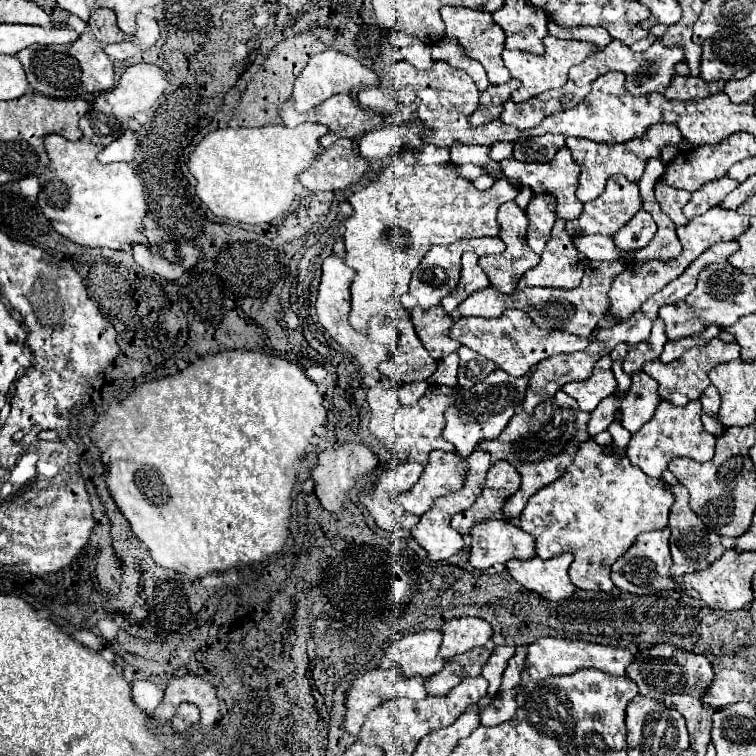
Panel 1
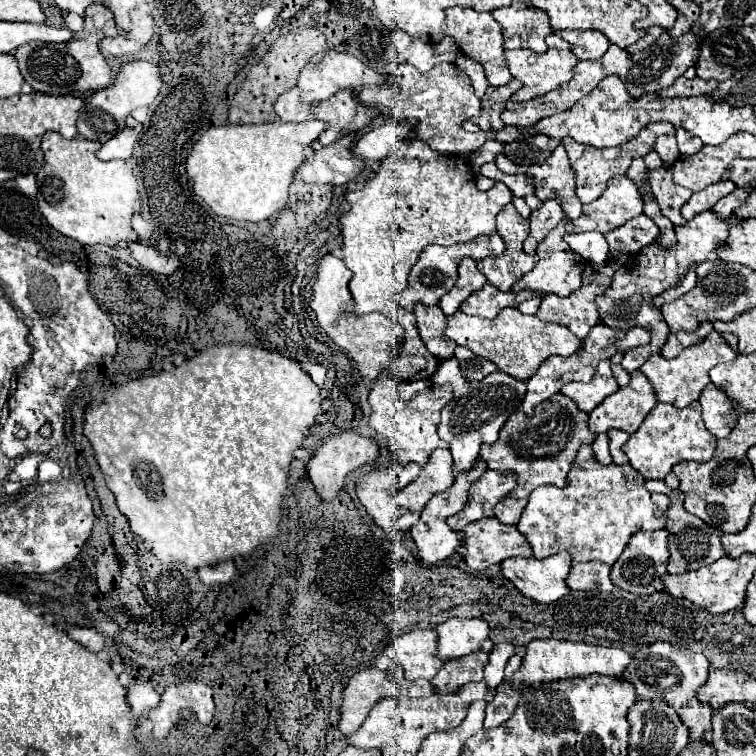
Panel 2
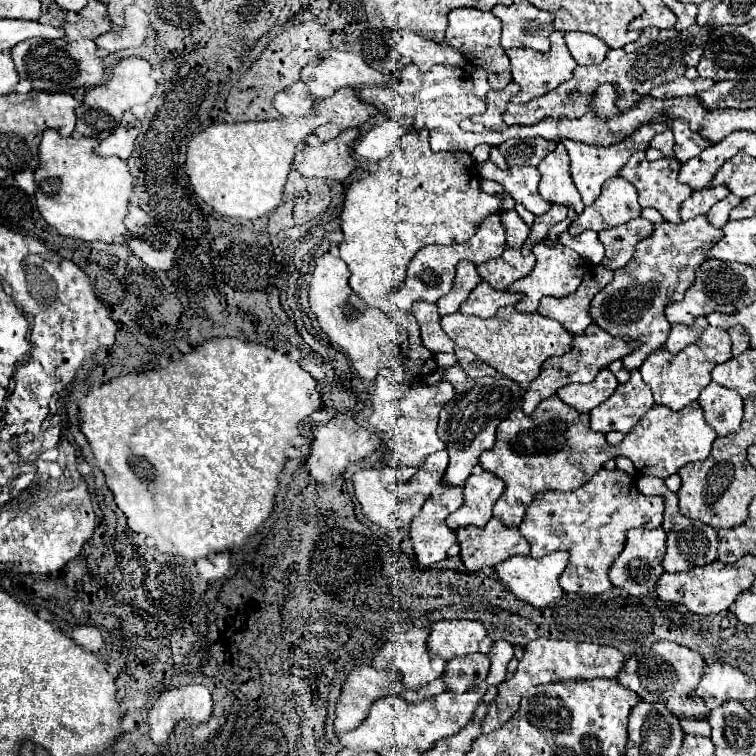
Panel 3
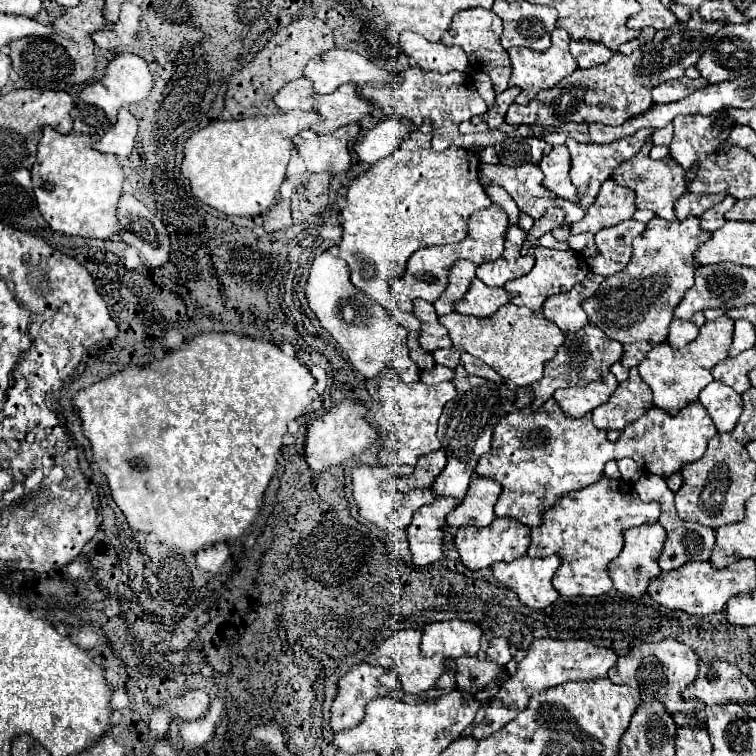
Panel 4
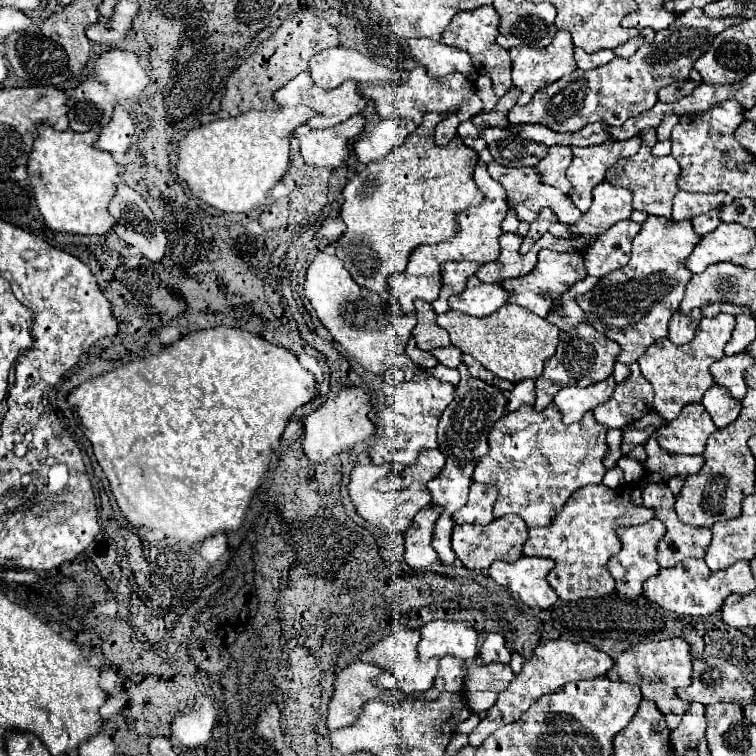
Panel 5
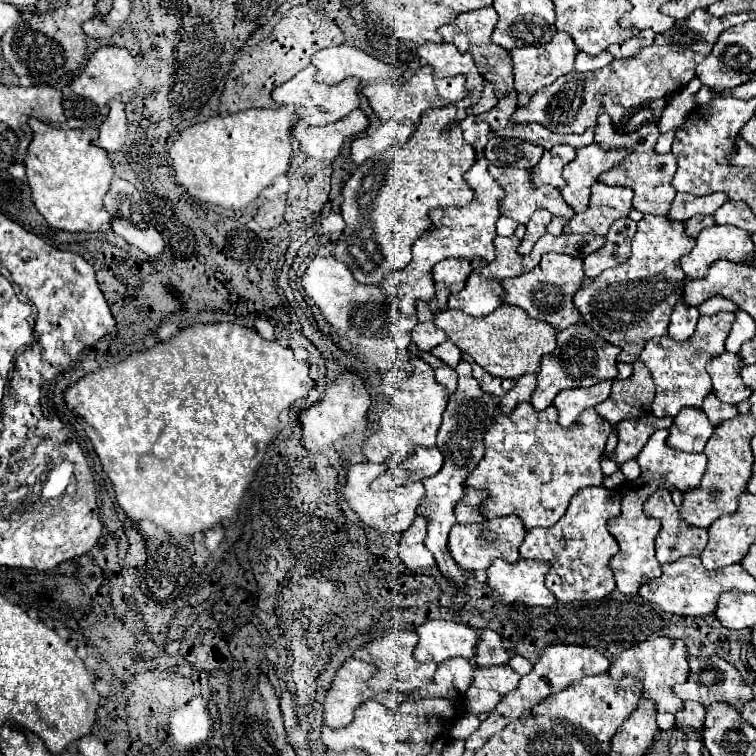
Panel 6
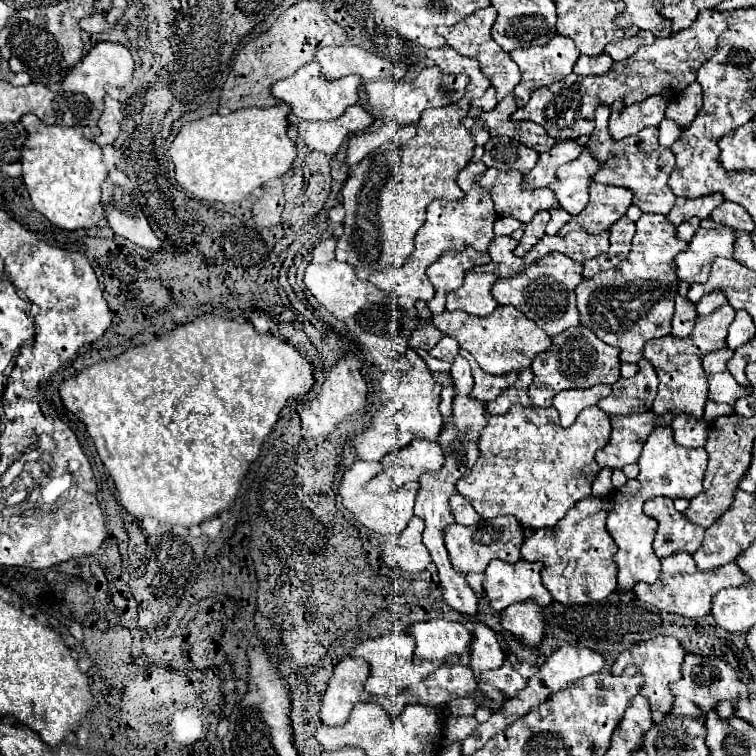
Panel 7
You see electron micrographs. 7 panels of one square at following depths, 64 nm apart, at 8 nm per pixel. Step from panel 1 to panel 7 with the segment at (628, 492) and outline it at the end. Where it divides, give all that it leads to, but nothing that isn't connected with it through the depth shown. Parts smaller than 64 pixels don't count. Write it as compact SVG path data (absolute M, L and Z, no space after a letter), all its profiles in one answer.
M586 496L582 498L578 504L574 504L568 514L552 528L542 528L536 530L532 536L528 536L522 544L522 558L528 562L540 560L544 564L542 570L542 584L548 588L548 592L552 594L554 602L560 604L588 604L588 602L600 602L604 598L608 598L614 590L616 590L616 564L612 560L612 556L616 554L618 546L612 540L612 536L606 530L606 518L608 512L612 510L614 500L612 496Z

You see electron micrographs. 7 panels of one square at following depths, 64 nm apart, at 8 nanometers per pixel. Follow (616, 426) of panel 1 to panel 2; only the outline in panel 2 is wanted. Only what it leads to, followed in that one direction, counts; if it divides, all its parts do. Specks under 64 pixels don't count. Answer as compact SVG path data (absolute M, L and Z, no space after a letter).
M610 430L608 436L610 436L610 454L612 454L614 462L626 464L628 462L628 456L622 452L622 446L628 442L630 434L626 434L622 430Z

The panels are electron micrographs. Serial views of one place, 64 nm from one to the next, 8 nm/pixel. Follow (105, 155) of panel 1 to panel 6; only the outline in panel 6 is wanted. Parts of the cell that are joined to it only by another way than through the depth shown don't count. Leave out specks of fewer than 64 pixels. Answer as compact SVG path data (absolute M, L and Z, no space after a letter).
M112 100L108 120L100 126L100 136L96 140L96 146L104 148L106 152L120 152L126 136L128 136L128 120L124 112L124 104Z

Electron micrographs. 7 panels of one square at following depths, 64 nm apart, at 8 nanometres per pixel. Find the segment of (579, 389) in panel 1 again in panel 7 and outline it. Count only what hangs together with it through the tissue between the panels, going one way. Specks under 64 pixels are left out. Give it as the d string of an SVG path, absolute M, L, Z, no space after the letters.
M600 384L594 388L586 388L586 390L564 390L554 396L552 406L560 414L560 424L568 428L584 408L598 404L598 400L606 398L608 394L610 394L608 384Z

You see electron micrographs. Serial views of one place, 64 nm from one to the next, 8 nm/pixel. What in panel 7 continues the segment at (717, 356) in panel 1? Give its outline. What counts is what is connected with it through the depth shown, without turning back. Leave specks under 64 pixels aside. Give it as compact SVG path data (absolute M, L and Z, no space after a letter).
M724 306L708 316L698 316L692 334L684 340L674 338L674 336L662 336L662 338L652 338L646 342L644 358L654 366L660 380L658 396L652 404L652 410L658 416L666 412L672 412L672 414L688 412L696 418L704 416L704 400L708 398L708 378L702 368L702 358L708 352L714 352L726 346L726 334L728 334L728 326L734 320L734 312L736 310L732 306Z

